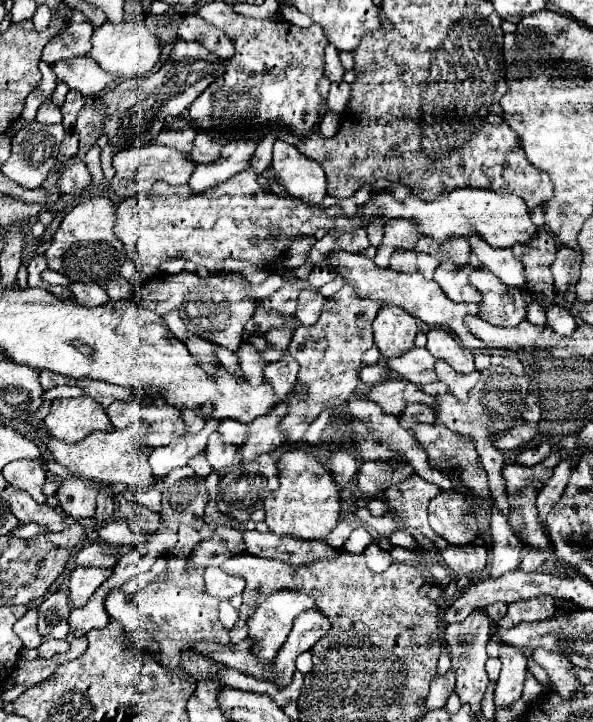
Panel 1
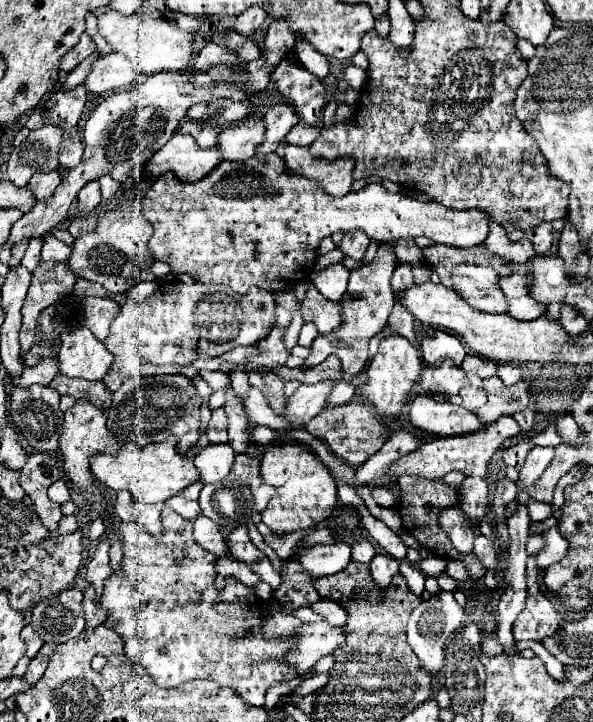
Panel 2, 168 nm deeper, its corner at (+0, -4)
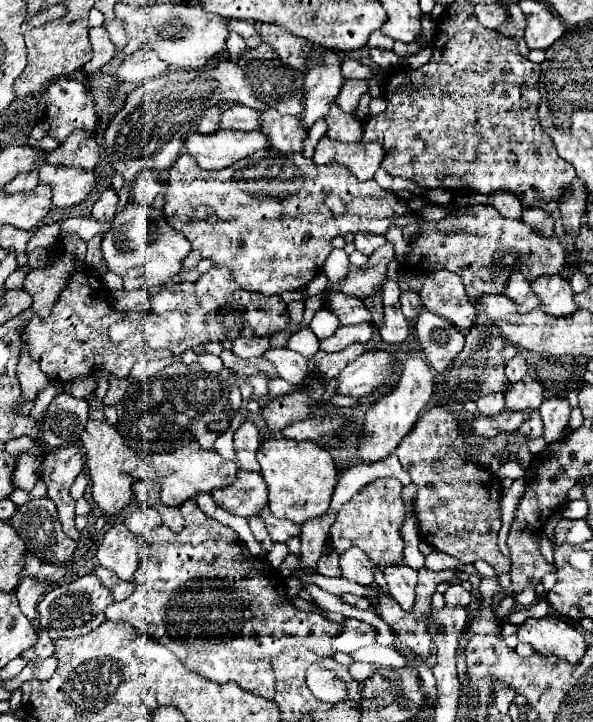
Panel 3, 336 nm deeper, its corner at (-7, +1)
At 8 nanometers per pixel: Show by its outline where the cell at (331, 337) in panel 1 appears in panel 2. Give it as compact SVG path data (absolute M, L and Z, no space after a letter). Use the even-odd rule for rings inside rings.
M380 244L376 258L368 264L362 264L358 270L354 270L350 274L346 296L342 296L342 300L340 300L342 312L346 316L344 324L336 332L320 334L318 338L314 338L314 342L310 346L310 356L306 358L304 368L314 368L318 362L322 362L330 354L338 356L340 362L342 362L342 366L340 366L342 376L340 376L340 380L332 382L330 396L324 404L324 410L326 408L336 408L336 406L346 404L354 398L356 386L352 384L352 380L368 364L368 342L370 342L372 336L376 336L386 326L388 314L392 312L392 306L394 306L394 292L392 292L392 286L390 286L390 278L392 278L392 272L394 272L396 264L398 264L398 258L394 254L394 248L390 244Z

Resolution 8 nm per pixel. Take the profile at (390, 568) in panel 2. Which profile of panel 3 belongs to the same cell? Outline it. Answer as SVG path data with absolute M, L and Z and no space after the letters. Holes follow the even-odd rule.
M389 565L383 569L383 573L389 583L389 591L393 599L401 605L403 611L413 611L417 571L407 565Z

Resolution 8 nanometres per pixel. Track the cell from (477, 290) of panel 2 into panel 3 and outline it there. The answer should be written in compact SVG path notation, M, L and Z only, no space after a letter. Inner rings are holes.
M515 271L515 273L511 275L509 285L505 287L505 295L507 295L509 299L513 299L513 301L523 301L525 297L531 297L531 295L533 295L533 293L531 293L531 283L523 277L523 273Z

